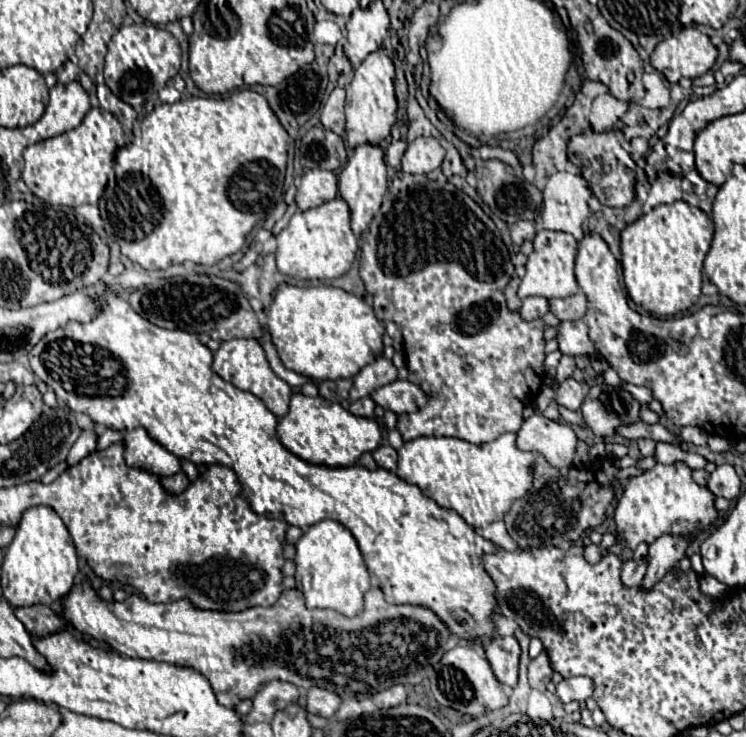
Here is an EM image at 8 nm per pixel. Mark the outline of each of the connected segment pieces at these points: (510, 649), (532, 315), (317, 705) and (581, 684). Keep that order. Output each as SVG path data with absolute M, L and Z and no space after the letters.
M495 637L487 647L485 655L495 671L495 677L509 685L517 685L517 673L519 673L519 655L521 647L515 637Z
M527 297L523 299L519 315L523 321L533 321L533 319L543 317L547 311L549 311L549 303L545 297Z
M311 687L307 691L307 711L319 717L333 717L335 711L341 705L341 697L337 693L321 689L321 687Z
M569 677L557 685L557 697L563 703L585 701L593 695L593 681L589 677Z

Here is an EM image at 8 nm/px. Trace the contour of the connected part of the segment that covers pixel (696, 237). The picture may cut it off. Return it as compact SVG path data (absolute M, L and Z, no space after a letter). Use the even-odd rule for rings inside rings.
M685 201L657 205L629 223L621 233L623 281L635 305L651 315L667 317L687 311L701 295L703 259L713 239L713 221Z

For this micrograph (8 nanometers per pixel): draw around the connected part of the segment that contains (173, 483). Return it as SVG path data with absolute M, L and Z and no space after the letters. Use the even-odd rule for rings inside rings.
M181 471L181 473L175 473L173 477L163 477L161 483L163 483L163 487L165 487L169 493L175 495L175 493L181 493L181 491L187 489L189 479L187 479L187 475Z

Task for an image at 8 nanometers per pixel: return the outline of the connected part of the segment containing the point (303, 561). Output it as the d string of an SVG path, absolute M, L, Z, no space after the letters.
M319 521L311 525L297 541L297 589L305 595L307 607L333 609L347 617L355 617L363 609L363 595L371 589L371 577L363 563L363 555L355 537L337 521Z

